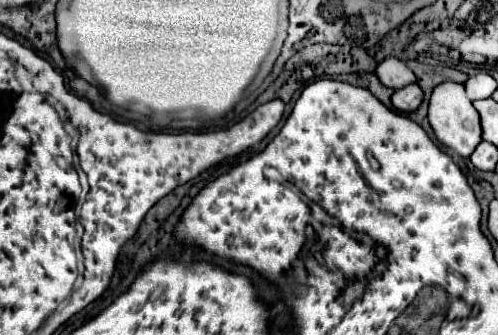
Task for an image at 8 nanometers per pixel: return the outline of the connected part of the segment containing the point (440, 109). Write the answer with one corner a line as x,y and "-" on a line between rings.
440,83
430,97
430,107
428,107
428,121
434,129
436,139
454,149
458,155
462,157
470,157
472,151
478,147
478,143
482,141
482,127
480,127
480,115
474,109
472,101
466,97
466,89
460,83

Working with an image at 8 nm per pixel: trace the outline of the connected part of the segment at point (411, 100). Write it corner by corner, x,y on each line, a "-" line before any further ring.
410,83
398,91
394,91
392,95
392,105
398,109
398,111
416,111
422,103
422,89
418,83

